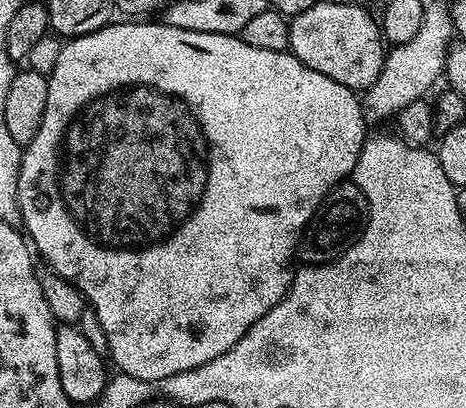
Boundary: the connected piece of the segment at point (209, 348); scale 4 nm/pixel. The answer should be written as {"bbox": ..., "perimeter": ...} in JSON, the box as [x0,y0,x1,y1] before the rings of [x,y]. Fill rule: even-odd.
{"bbox":[16,22,366,381],"perimeter":[[[119,22],[107,24],[105,28],[100,28],[96,32],[69,39],[61,47],[57,65],[54,66],[52,74],[48,76],[46,114],[42,114],[42,126],[38,126],[38,134],[34,134],[34,142],[26,145],[20,157],[16,201],[20,207],[19,223],[30,241],[31,247],[38,253],[39,259],[41,256],[48,263],[45,265],[51,271],[66,278],[66,282],[75,286],[83,294],[91,311],[98,314],[98,322],[102,322],[102,330],[106,330],[107,355],[110,360],[112,356],[113,362],[120,367],[117,369],[130,378],[158,381],[162,378],[170,378],[170,374],[189,372],[198,366],[209,364],[210,361],[222,354],[226,354],[226,350],[233,348],[248,333],[250,326],[254,326],[254,322],[258,322],[258,318],[262,318],[267,312],[274,310],[274,306],[278,306],[278,302],[282,302],[282,298],[288,292],[288,287],[292,284],[294,275],[292,256],[294,260],[298,252],[300,236],[308,227],[308,223],[318,210],[318,206],[326,198],[326,194],[330,194],[330,190],[337,184],[347,181],[358,162],[360,151],[366,139],[366,133],[364,133],[366,112],[362,107],[361,97],[359,100],[356,97],[359,95],[353,89],[334,82],[334,78],[330,78],[318,70],[310,70],[310,66],[303,64],[298,57],[292,55],[291,51],[258,50],[255,46],[246,46],[246,42],[242,42],[239,35],[227,36],[226,34],[206,34],[194,30],[178,30],[163,22],[157,22],[157,24],[144,24],[148,22],[124,23],[128,24],[119,24]]]}

